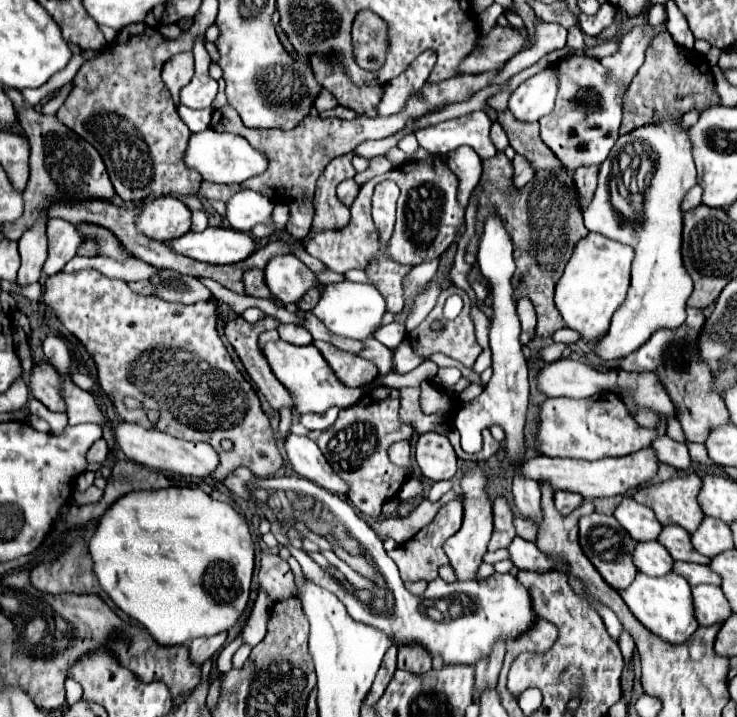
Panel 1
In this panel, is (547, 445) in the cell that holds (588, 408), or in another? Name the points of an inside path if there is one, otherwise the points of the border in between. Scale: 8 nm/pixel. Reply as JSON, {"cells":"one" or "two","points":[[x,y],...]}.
{"cells":"one","points":[[570,425]]}

